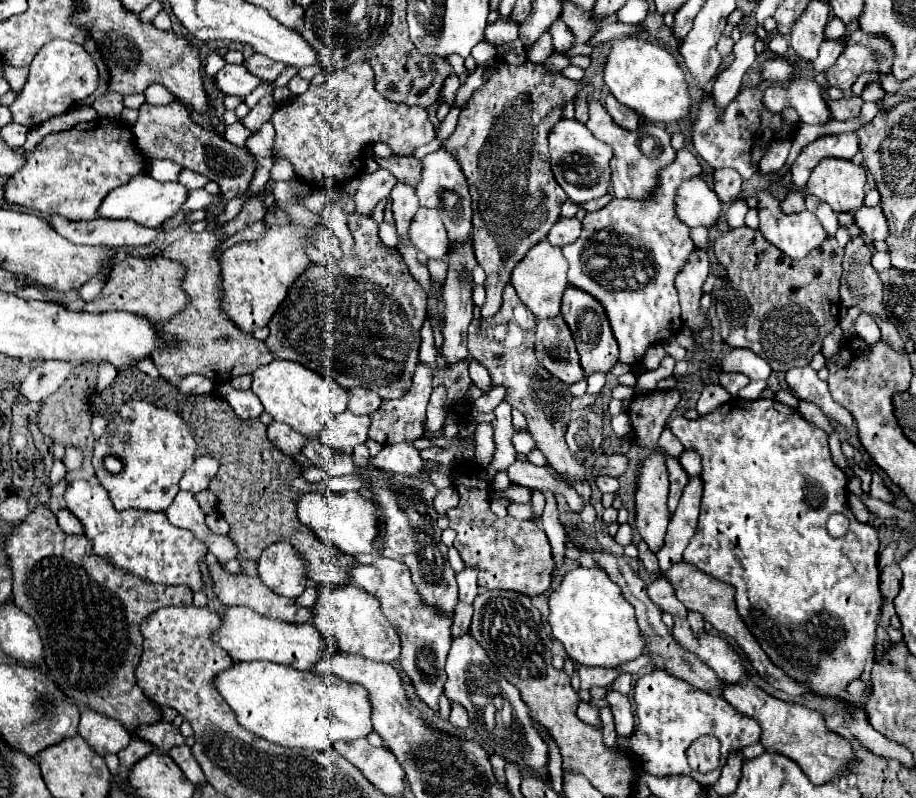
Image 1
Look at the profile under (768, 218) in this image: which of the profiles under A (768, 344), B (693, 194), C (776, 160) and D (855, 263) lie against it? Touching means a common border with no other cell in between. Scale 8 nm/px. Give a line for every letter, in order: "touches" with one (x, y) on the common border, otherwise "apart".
A: touches (783, 251)
B: apart
C: apart
D: apart

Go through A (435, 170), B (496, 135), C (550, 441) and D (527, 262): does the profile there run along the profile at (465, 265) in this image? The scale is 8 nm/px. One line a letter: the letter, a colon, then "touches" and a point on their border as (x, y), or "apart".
A: touches (461, 242)
B: touches (474, 251)
C: touches (467, 336)
D: apart

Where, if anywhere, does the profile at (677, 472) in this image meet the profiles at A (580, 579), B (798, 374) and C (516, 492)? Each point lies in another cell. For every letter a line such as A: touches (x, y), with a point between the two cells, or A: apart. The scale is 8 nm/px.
A: apart
B: apart
C: apart

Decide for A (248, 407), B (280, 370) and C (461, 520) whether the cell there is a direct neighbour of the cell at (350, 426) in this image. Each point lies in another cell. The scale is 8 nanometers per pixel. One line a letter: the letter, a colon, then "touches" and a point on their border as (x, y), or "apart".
A: apart
B: touches (331, 422)
C: apart

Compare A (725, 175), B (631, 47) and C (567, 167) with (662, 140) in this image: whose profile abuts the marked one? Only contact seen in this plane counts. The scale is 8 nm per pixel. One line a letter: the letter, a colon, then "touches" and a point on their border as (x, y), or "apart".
A: apart
B: touches (651, 122)
C: touches (608, 146)

